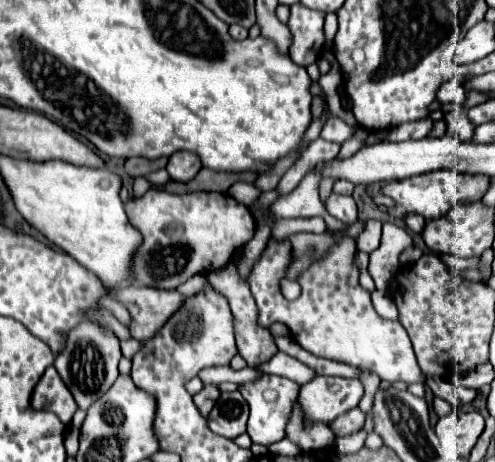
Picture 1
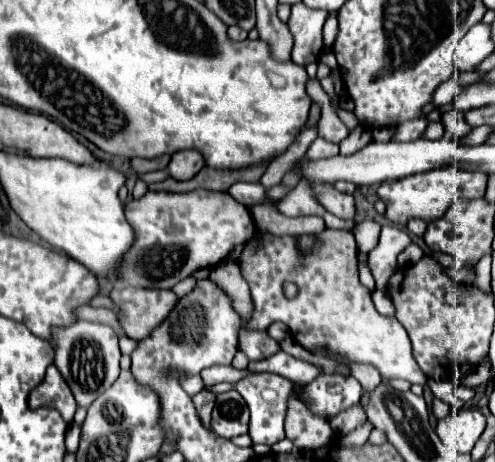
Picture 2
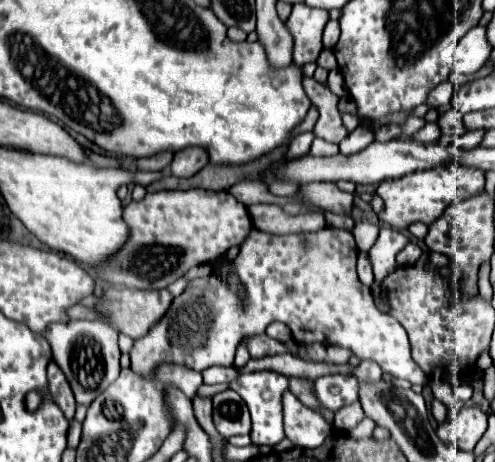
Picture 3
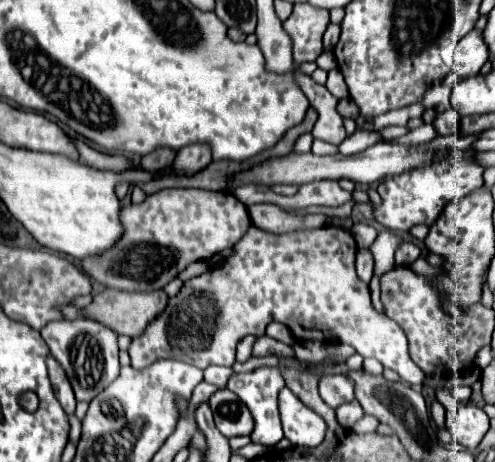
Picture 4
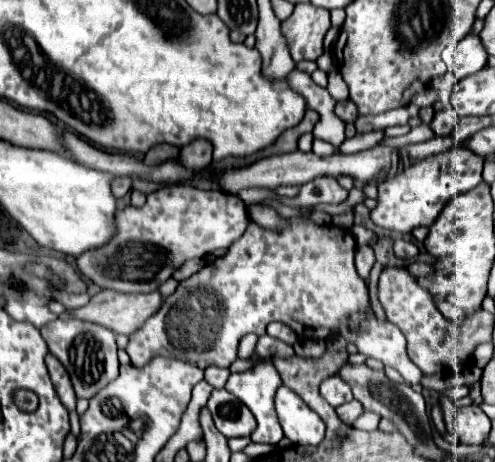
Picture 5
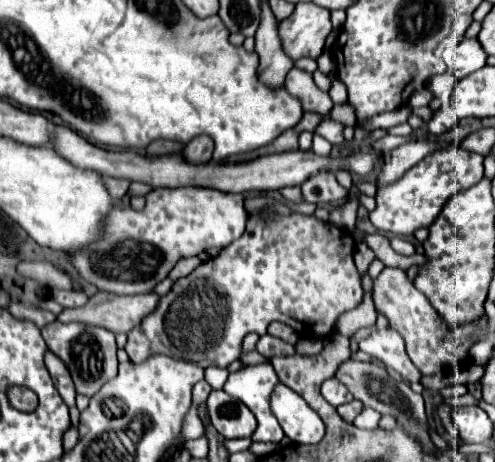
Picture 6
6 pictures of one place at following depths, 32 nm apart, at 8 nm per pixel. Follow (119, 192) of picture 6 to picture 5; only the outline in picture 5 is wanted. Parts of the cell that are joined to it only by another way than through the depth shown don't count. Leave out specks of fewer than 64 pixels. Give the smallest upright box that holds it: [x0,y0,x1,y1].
[112,178,132,198]

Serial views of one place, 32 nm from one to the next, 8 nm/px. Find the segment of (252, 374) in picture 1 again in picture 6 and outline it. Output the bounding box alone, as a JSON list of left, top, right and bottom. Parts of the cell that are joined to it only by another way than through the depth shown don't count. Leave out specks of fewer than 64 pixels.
[204,366,228,390]

